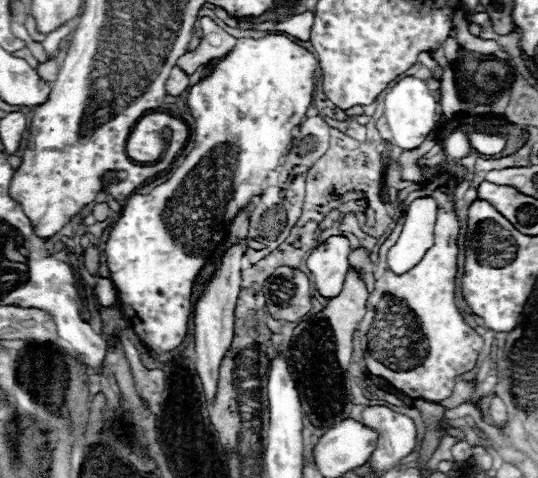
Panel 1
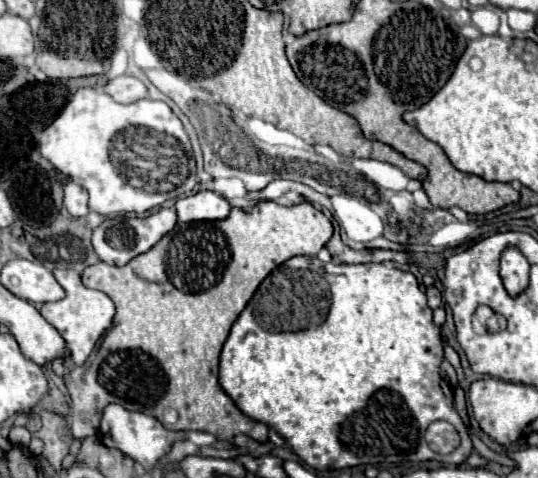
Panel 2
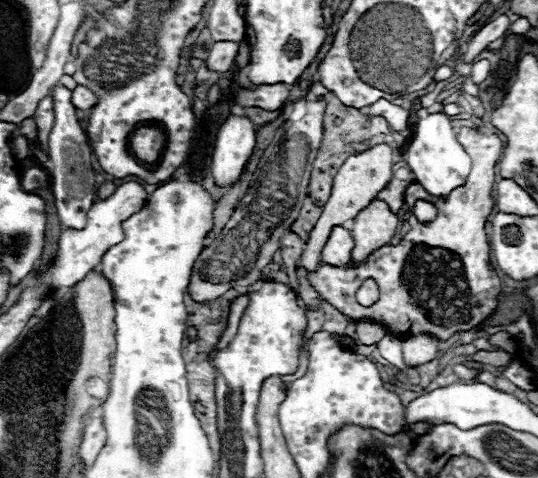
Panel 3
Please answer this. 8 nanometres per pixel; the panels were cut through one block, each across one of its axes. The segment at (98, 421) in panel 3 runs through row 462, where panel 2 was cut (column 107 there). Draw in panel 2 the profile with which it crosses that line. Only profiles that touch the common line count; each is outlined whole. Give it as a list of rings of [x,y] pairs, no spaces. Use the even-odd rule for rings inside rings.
[[[116,76],[106,84],[104,90],[120,104],[132,104],[142,98],[148,98],[146,86],[134,76]]]

